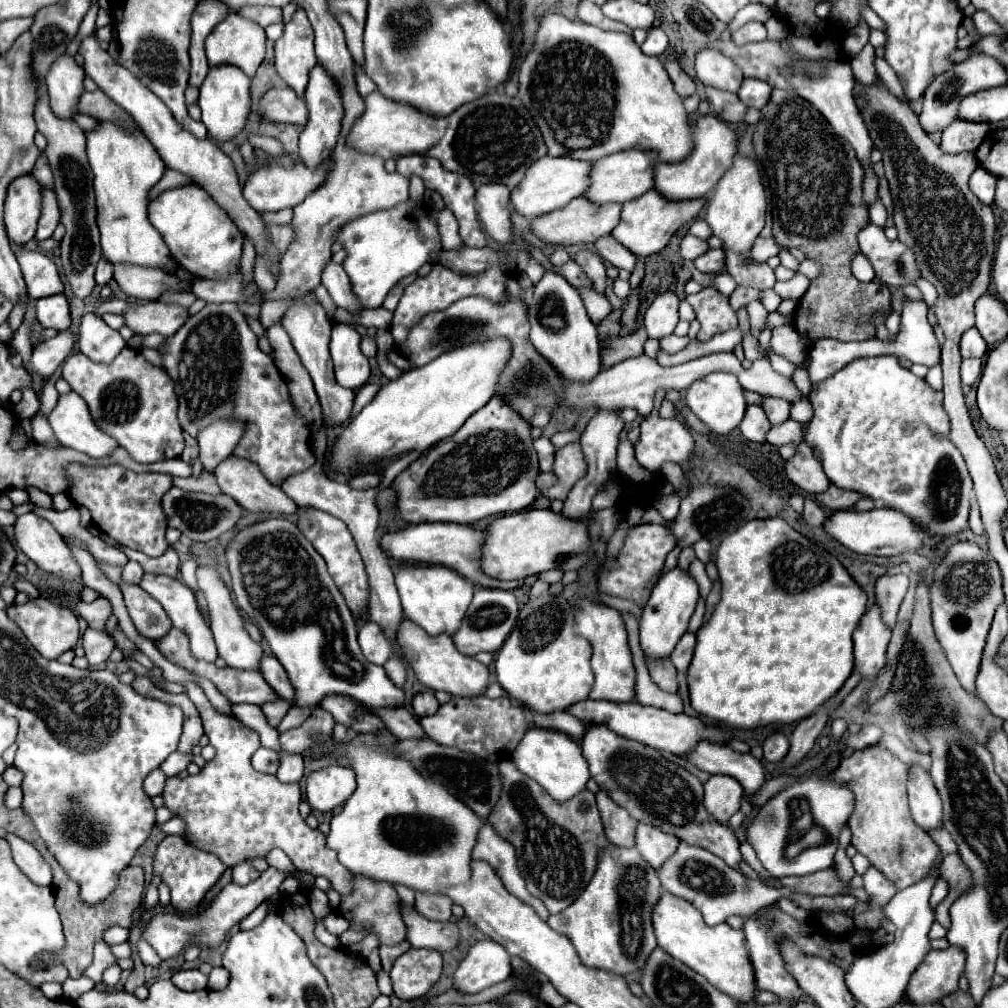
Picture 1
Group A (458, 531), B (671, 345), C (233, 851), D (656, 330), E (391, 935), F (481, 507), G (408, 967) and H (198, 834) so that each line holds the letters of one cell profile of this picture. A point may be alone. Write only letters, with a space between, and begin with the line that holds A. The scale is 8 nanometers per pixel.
A
B
C H
D
E
F
G

